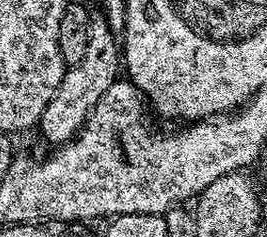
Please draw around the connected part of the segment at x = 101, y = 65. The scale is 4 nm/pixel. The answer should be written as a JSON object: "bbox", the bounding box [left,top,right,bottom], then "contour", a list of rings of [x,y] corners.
{"bbox":[39,16,122,143],"contour":[[[90,16],[87,27],[87,48],[83,59],[79,59],[79,63],[66,68],[58,90],[55,91],[54,97],[47,103],[42,113],[39,129],[45,132],[46,139],[57,141],[56,143],[72,142],[103,93],[119,80],[119,70],[122,65],[118,34],[111,28],[104,16]]]}

